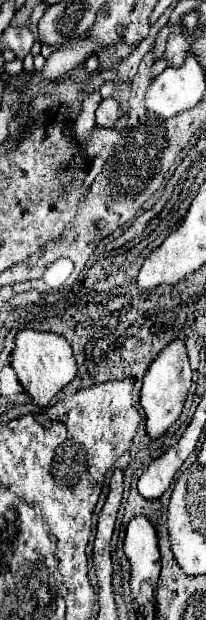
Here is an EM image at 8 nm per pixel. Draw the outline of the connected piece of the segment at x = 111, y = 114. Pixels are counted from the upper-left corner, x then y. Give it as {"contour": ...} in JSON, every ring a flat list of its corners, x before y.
{"contour":[[103,98,97,108,97,126,111,128,121,116,121,106,115,98]]}

